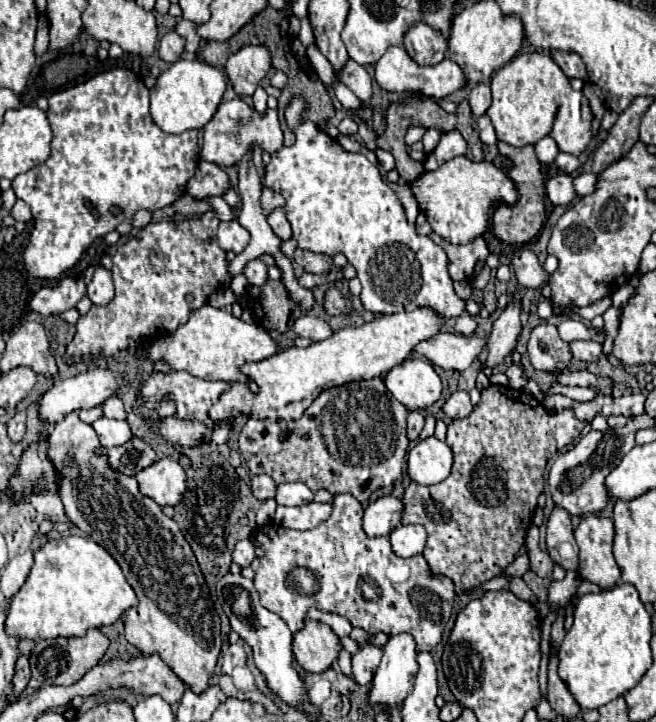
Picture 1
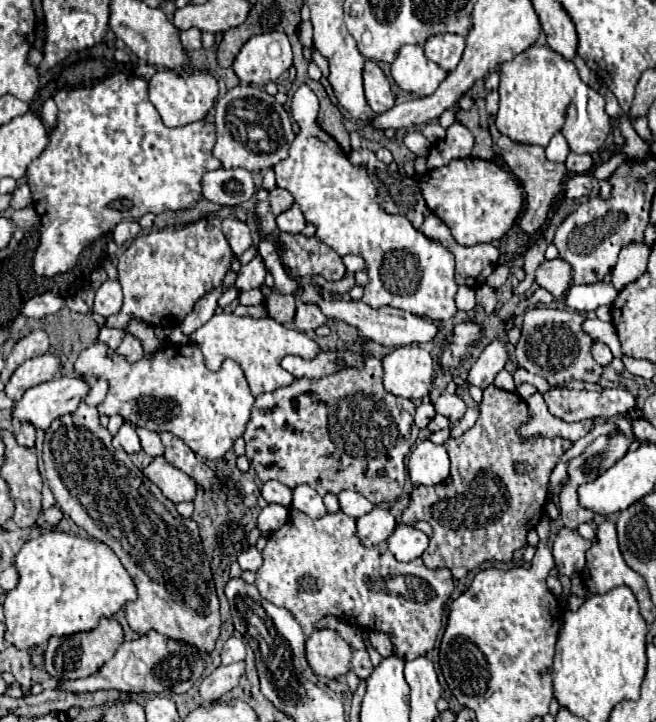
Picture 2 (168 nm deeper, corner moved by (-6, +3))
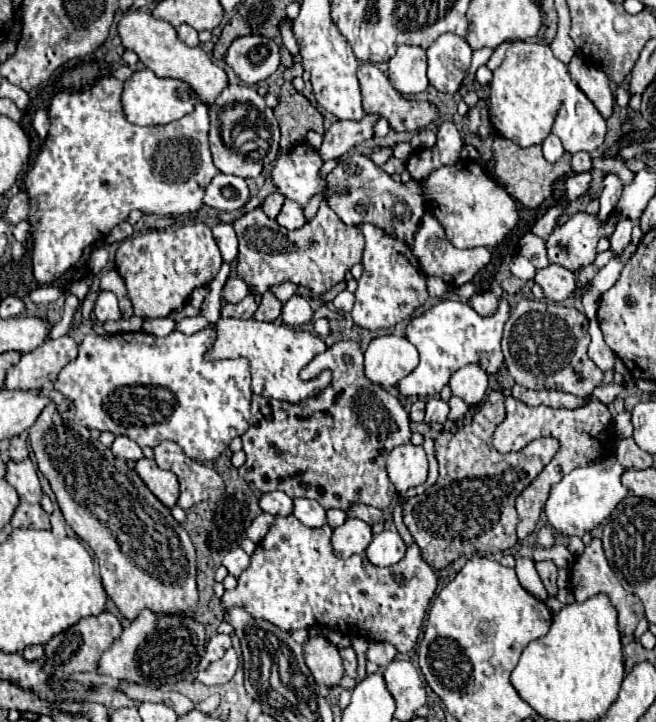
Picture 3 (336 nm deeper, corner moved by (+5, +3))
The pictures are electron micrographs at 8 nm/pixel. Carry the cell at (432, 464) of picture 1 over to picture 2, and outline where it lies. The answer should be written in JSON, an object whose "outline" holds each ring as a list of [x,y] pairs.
{"outline":[[[430,439],[418,441],[408,457],[408,471],[414,485],[436,485],[442,483],[450,475],[450,457],[444,445],[436,445]]]}

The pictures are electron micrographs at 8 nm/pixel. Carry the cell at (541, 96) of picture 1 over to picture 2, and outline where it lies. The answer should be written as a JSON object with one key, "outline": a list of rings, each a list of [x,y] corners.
{"outline":[[[532,45],[512,61],[504,63],[500,69],[498,93],[500,109],[496,127],[512,141],[546,147],[552,135],[562,129],[562,135],[574,153],[594,153],[610,133],[610,117],[604,111],[604,97],[578,77],[578,69],[572,61],[564,61],[548,47]]]}

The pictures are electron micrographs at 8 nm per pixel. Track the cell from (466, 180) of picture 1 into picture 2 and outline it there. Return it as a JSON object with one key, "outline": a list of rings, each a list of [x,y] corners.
{"outline":[[[456,159],[444,167],[426,171],[418,181],[428,209],[452,231],[458,245],[478,245],[500,239],[522,211],[522,189],[516,177],[492,161]]]}

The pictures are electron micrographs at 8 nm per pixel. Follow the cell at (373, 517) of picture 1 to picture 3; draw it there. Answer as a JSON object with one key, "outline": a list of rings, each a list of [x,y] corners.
{"outline":[[[347,519],[341,527],[333,529],[331,545],[333,553],[341,559],[347,559],[355,553],[363,553],[373,539],[371,527],[361,519]]]}

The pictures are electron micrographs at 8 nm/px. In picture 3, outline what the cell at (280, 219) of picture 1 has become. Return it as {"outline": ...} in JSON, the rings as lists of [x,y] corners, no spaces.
{"outline":[[[285,199],[283,209],[281,209],[281,213],[277,215],[277,223],[279,223],[281,227],[285,227],[285,229],[291,229],[291,231],[303,227],[303,225],[307,223],[307,219],[305,219],[305,215],[303,215],[303,205],[299,205],[299,203],[291,201],[291,199]]]}

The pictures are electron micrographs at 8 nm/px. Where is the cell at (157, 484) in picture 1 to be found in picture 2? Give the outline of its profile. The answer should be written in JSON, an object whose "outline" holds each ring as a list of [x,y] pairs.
{"outline":[[[156,457],[148,467],[142,469],[142,473],[154,485],[158,485],[162,495],[172,503],[192,501],[196,497],[196,481],[184,471],[170,465],[164,457]]]}

